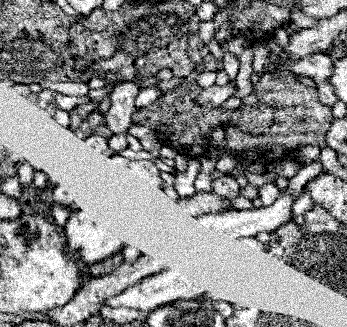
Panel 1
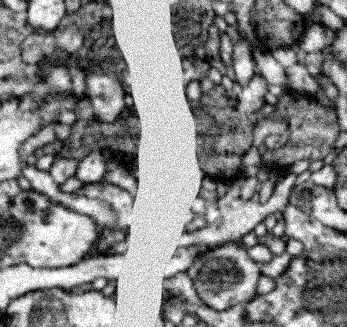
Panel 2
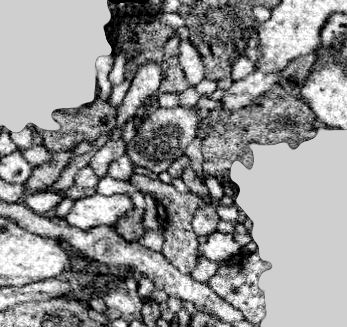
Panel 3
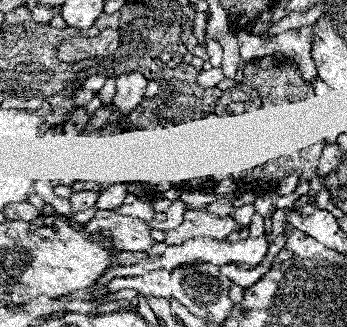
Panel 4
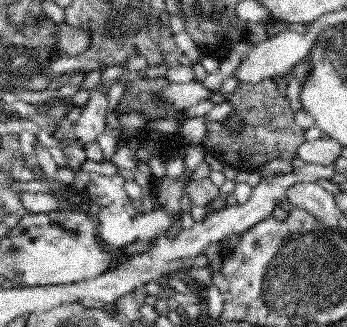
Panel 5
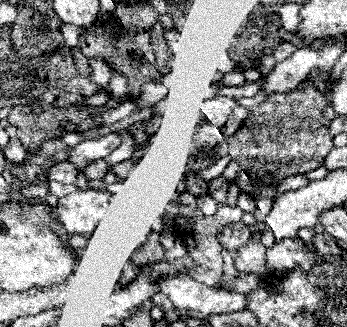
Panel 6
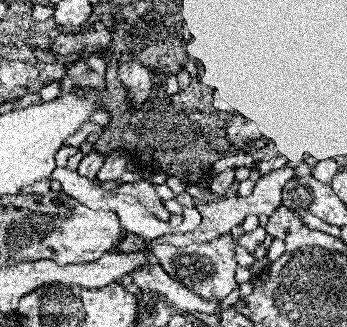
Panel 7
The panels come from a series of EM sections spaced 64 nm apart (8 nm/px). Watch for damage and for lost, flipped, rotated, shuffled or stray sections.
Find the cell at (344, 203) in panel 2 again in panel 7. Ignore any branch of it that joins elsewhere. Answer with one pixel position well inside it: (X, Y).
(346, 183)

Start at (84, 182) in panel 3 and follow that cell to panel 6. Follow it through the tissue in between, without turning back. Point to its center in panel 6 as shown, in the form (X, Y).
(66, 173)

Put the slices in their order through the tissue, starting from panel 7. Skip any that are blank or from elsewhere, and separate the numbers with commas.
7, 2, 4, 1, 5, 6, 3

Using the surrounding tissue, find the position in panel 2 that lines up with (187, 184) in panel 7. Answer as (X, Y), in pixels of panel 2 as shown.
(224, 183)

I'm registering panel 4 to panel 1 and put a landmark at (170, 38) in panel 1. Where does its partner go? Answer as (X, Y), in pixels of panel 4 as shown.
(164, 21)

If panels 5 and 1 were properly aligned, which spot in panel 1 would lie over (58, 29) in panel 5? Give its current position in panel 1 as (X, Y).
(80, 33)

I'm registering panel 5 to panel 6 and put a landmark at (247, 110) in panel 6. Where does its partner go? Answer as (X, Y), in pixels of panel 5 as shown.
(214, 99)

